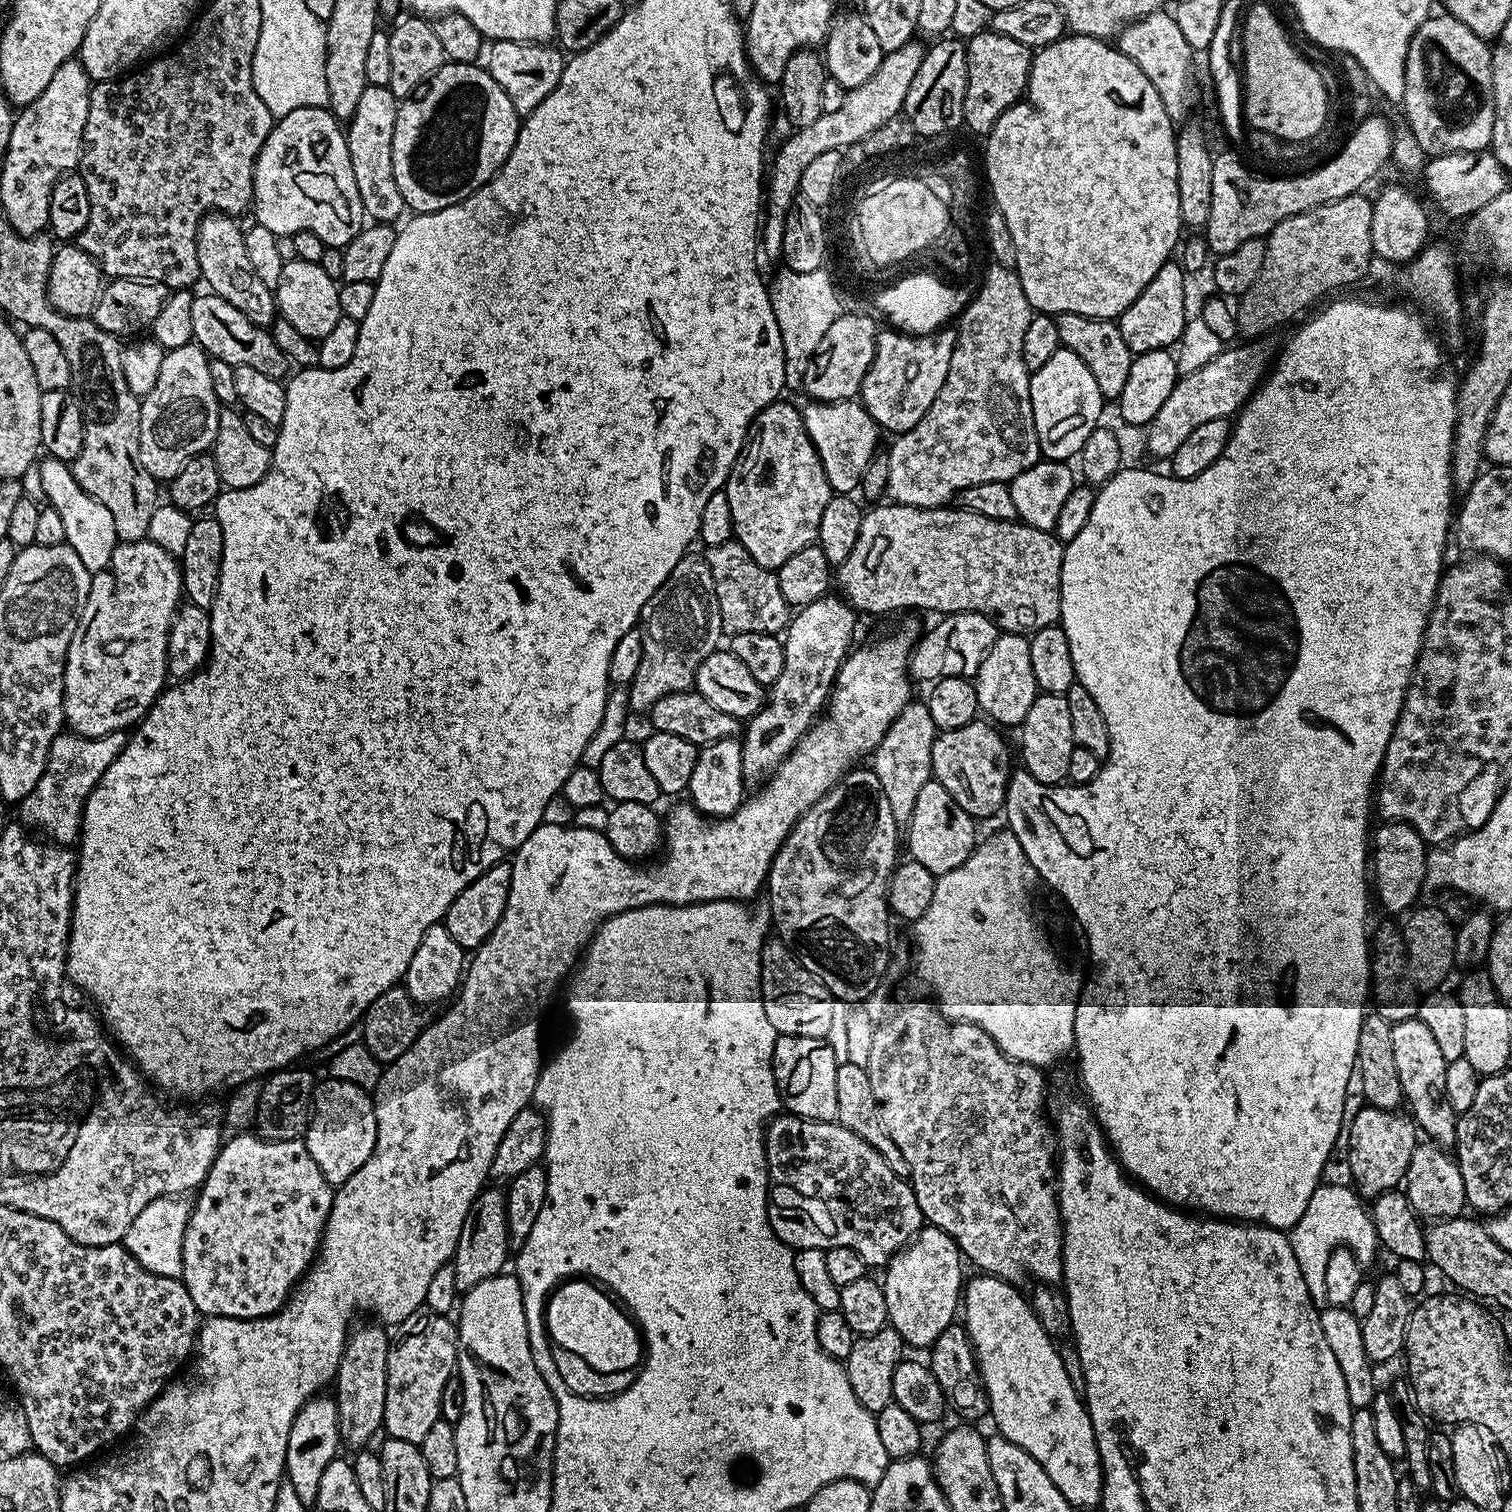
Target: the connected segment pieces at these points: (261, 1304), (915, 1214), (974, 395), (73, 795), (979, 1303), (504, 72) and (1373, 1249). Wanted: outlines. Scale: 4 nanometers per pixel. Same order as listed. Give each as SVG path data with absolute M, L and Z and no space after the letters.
M241 1134L225 1139L220 1146L220 1153L214 1158L208 1176L198 1189L200 1197L192 1204L192 1213L186 1226L186 1234L182 1238L182 1277L190 1298L194 1298L194 1306L201 1317L225 1316L226 1318L262 1318L272 1316L288 1301L292 1289L304 1277L316 1253L320 1251L320 1239L330 1214L333 1185L326 1182L322 1170L318 1170L318 1162L310 1158L310 1150L306 1150L303 1139L298 1140L263 1140L255 1134Z
M777 1114L768 1121L768 1127L764 1130L764 1149L768 1159L768 1182L770 1185L768 1221L774 1230L774 1234L778 1234L780 1241L793 1250L801 1248L823 1248L827 1250L834 1246L846 1246L850 1250L854 1250L854 1254L858 1254L858 1258L862 1258L862 1262L869 1269L877 1268L877 1270L880 1270L897 1252L907 1248L908 1243L919 1234L921 1228L925 1227L926 1221L916 1201L911 1183L905 1177L894 1174L894 1170L890 1170L890 1166L886 1166L886 1158L882 1158L882 1154L878 1154L878 1150L874 1150L874 1146L870 1146L862 1138L858 1138L858 1134L846 1130L840 1124L835 1122L823 1124L817 1120L803 1120L801 1116Z
M995 262L989 265L976 297L965 303L958 317L960 328L955 329L954 354L950 354L950 370L946 370L946 382L942 382L938 398L930 402L930 410L922 414L922 422L899 433L893 439L896 441L892 449L887 449L890 482L886 496L891 503L915 508L942 508L955 501L966 486L1012 481L1016 475L1042 460L1030 406L1030 373L1022 358L1022 341L1034 309L1013 269Z
M111 732L105 736L77 736L75 734L57 736L48 751L48 760L44 764L42 778L38 778L38 786L34 786L34 790L30 790L30 794L26 794L26 798L19 801L19 823L29 829L37 828L38 831L45 832L45 834L40 834L47 837L49 841L59 842L64 846L75 845L80 839L80 819L84 813L86 798L90 798L94 786L102 778L102 774L106 774L106 766L110 766L110 762L114 762L114 758L118 758L125 743L124 732Z
M976 1274L969 1279L962 1288L962 1323L968 1332L968 1337L975 1352L1016 1352L1020 1360L1016 1360L1016 1368L1024 1372L1024 1392L1028 1392L1028 1380L1036 1376L1040 1380L1040 1400L1052 1400L1052 1416L1044 1420L1044 1440L1015 1440L1014 1446L1022 1446L1026 1454L1030 1454L1050 1474L1050 1482L1062 1490L1062 1498L1071 1504L1073 1509L1092 1508L1104 1499L1104 1471L1100 1465L1101 1458L1096 1445L1096 1435L1092 1420L1088 1416L1088 1410L1081 1393L1072 1385L1068 1377L1068 1368L1064 1365L1062 1357L1056 1353L1053 1337L1038 1322L1034 1314L1029 1297L1019 1292L1015 1283L1001 1280L999 1276L991 1274Z
M495 41L487 53L486 67L494 82L506 90L506 98L514 106L514 110L521 118L529 116L533 110L558 86L558 78L562 78L562 70L566 63L566 56L559 47L551 43L519 44L518 42Z
M1321 1183L1314 1194L1310 1194L1310 1206L1306 1206L1306 1214L1302 1214L1302 1218L1298 1218L1290 1230L1294 1258L1298 1258L1298 1270L1302 1270L1302 1278L1306 1278L1306 1290L1310 1290L1310 1298L1317 1306L1325 1303L1326 1262L1330 1262L1332 1252L1346 1248L1354 1253L1362 1266L1368 1266L1378 1253L1376 1231L1369 1209L1355 1187L1345 1184Z

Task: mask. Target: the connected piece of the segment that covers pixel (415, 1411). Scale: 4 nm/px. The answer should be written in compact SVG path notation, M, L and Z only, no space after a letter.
M421 1310L406 1318L395 1329L388 1346L388 1369L386 1370L386 1410L383 1431L393 1440L418 1444L430 1426L442 1419L440 1403L442 1390L453 1379L456 1372L456 1324L451 1315L438 1316Z

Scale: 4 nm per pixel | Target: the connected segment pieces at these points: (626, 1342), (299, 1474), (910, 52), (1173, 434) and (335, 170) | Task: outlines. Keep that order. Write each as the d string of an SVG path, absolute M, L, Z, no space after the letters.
M572 1278L561 1283L547 1301L546 1319L555 1347L557 1349L565 1348L570 1355L585 1360L596 1372L624 1372L627 1368L635 1369L641 1363L642 1336L637 1325L630 1319L629 1313L607 1291L601 1290L595 1283L589 1282L587 1279Z
M320 1394L308 1401L298 1410L294 1418L294 1426L290 1426L290 1442L286 1442L286 1462L284 1471L286 1481L294 1486L298 1499L310 1506L318 1498L318 1486L322 1482L322 1473L326 1466L337 1459L339 1448L342 1448L340 1427L338 1426L338 1410L336 1401L331 1395Z
M909 42L893 52L885 52L881 65L869 80L857 88L845 91L842 110L824 112L810 126L793 131L792 137L776 152L776 165L770 168L770 191L766 196L766 207L762 212L762 227L758 237L762 252L774 262L780 260L782 250L782 234L786 234L786 214L792 201L797 199L802 170L818 158L818 154L840 152L850 145L858 143L870 134L874 134L882 125L897 119L903 113L906 94L910 94L910 82L914 82L914 74L918 74L918 66L922 66L925 45Z
M1240 342L1237 348L1225 347L1206 366L1193 372L1183 373L1177 379L1174 390L1170 390L1170 398L1154 414L1154 418L1146 425L1148 432L1144 440L1148 443L1148 452L1152 456L1170 458L1183 440L1197 426L1203 426L1214 418L1232 418L1248 403L1253 392L1260 387L1270 365L1274 360L1274 352L1263 348L1260 342Z
M327 107L290 110L288 116L279 117L278 122L273 123L256 159L252 194L254 212L256 208L255 223L272 229L275 236L293 236L294 233L306 229L310 230L310 234L318 234L325 246L343 246L359 234L362 209L358 185L352 181L346 132Z

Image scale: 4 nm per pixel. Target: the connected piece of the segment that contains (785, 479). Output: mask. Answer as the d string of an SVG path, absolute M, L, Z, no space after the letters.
M775 400L754 418L754 422L748 427L749 437L744 441L744 449L740 451L740 457L734 462L728 481L722 489L730 502L730 518L735 539L748 551L750 558L758 562L758 566L773 570L780 568L782 562L790 558L790 554L798 554L798 550L816 543L818 526L822 522L822 510L826 510L826 502L830 502L834 495L815 446L804 429L801 409L787 404L786 400Z

